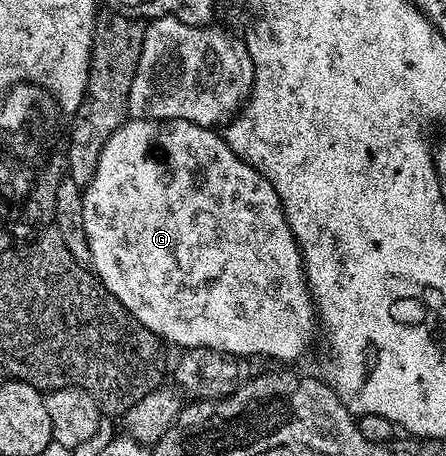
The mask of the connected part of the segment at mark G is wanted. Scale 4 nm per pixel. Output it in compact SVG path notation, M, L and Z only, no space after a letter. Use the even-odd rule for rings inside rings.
M126 118L119 129L115 129L115 133L111 133L111 137L107 141L107 145L103 145L103 153L99 157L99 165L95 169L95 177L91 177L91 181L83 189L83 229L87 229L87 245L91 249L91 271L97 277L102 287L106 287L115 298L123 304L131 313L131 317L138 319L147 329L151 329L151 333L155 333L166 344L179 347L178 349L188 349L193 347L205 347L207 350L222 351L223 354L231 354L242 357L250 357L249 355L266 355L269 359L282 359L282 364L289 365L292 359L297 359L309 346L313 343L317 331L319 335L319 320L317 318L317 308L313 305L313 294L309 291L309 283L305 279L305 266L301 260L301 250L295 241L295 237L291 233L291 225L285 216L283 205L279 201L279 193L275 193L275 189L271 185L271 181L267 181L267 177L263 177L254 167L247 165L238 155L232 151L225 143L224 138L216 130L200 127L191 121L183 121L182 119L135 119Z

